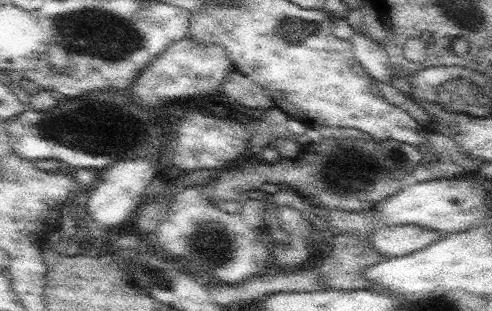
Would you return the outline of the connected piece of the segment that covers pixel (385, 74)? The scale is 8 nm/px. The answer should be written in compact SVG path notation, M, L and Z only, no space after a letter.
M355 34L351 38L355 57L373 79L391 83L395 74L391 71L391 62L384 45L365 34Z

